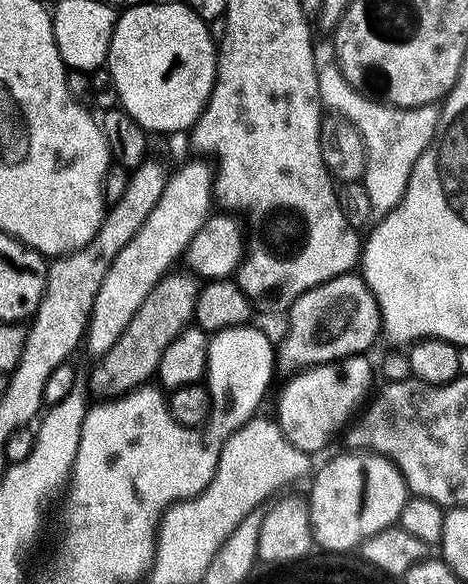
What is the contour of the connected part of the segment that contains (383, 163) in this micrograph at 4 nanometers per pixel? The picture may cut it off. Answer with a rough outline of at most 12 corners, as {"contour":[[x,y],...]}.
{"contour":[[333,62],[322,105],[365,144],[373,217],[402,200],[437,133],[437,104],[395,108],[355,90]]}

